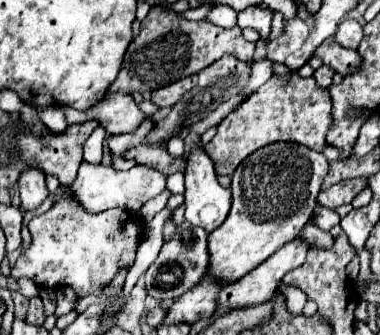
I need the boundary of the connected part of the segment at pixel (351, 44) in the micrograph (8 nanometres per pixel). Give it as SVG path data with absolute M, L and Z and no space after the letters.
M346 18L346 20L342 20L340 24L338 24L338 30L336 30L336 34L334 34L334 38L336 38L336 42L340 44L340 46L344 46L344 48L358 48L360 46L360 42L362 42L362 26L356 22L356 20L350 20L350 18Z

